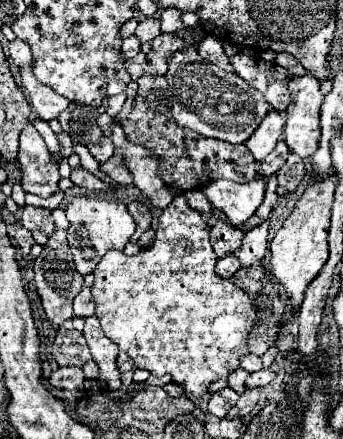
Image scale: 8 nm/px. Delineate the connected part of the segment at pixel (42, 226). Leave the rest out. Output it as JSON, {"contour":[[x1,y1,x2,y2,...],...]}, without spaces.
{"contour":[[33,206,23,208,21,224,27,230,43,230,43,232,47,232,47,236,51,236,55,232,55,224,49,218,49,210,43,210,43,208,33,208]]}

